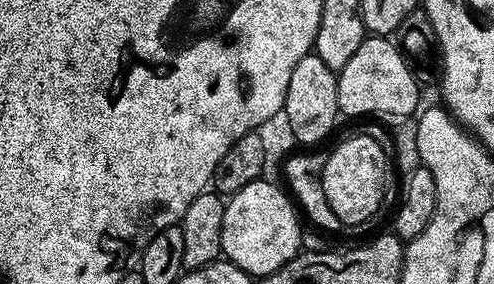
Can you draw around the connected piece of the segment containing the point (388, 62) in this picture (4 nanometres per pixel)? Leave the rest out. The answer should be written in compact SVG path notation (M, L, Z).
M389 37L365 38L360 48L356 48L352 60L348 60L337 75L338 108L345 117L346 114L350 118L362 118L365 114L395 114L395 119L402 120L419 109L420 83L412 76L402 51Z

